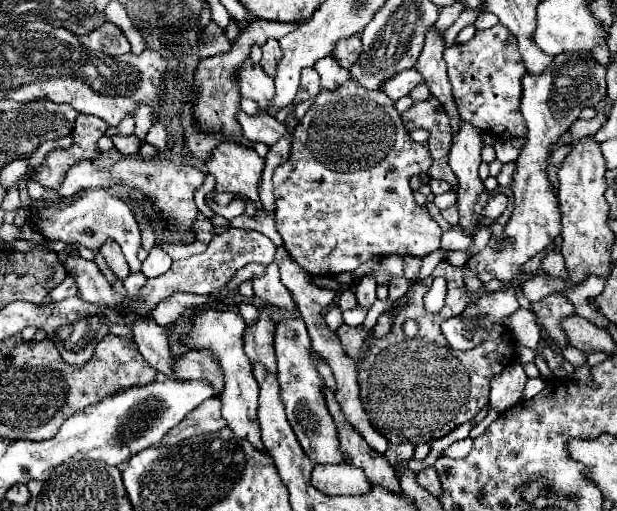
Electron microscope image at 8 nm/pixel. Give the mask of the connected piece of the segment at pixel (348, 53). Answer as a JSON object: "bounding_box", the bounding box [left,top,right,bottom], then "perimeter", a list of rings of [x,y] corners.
{"bounding_box":[334,34,362,68],"perimeter":[[[360,34],[340,42],[334,50],[334,56],[338,58],[340,66],[344,68],[352,68],[352,62],[356,62],[356,58],[360,58],[360,50],[362,50],[362,42],[360,42]]]}

